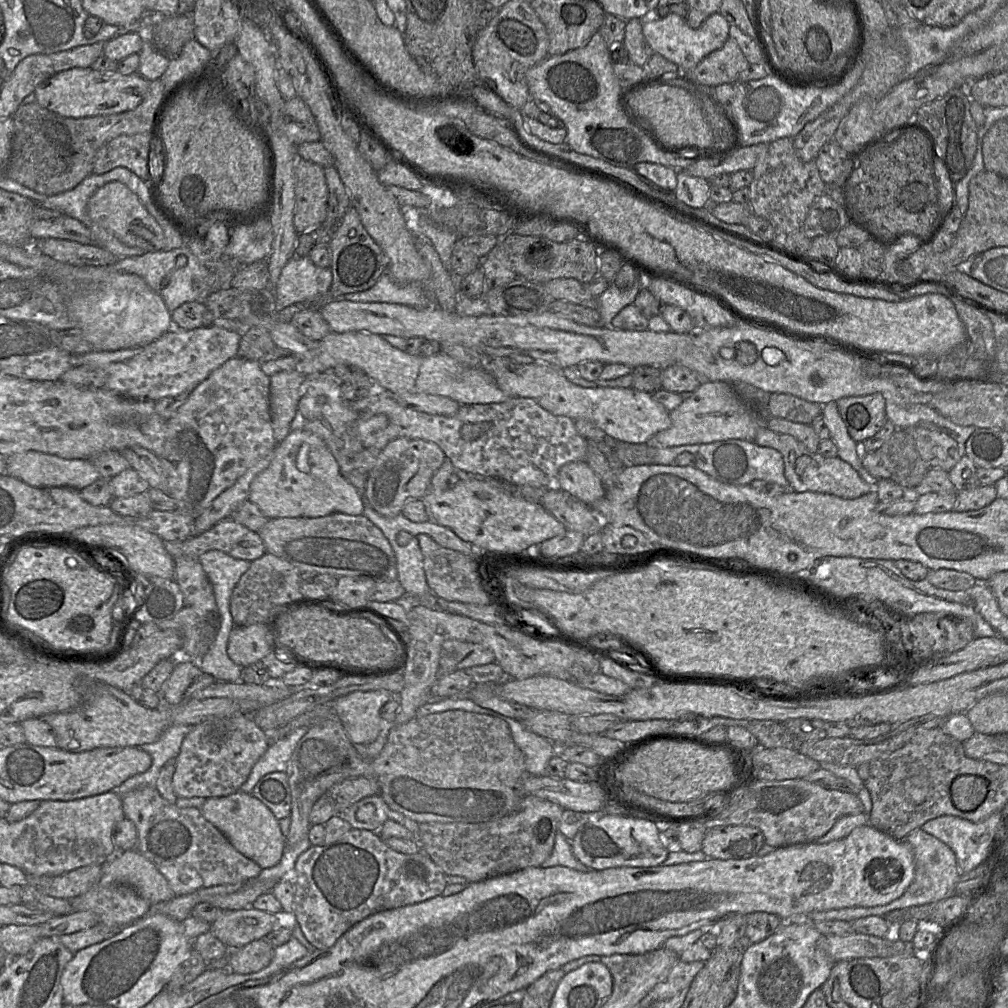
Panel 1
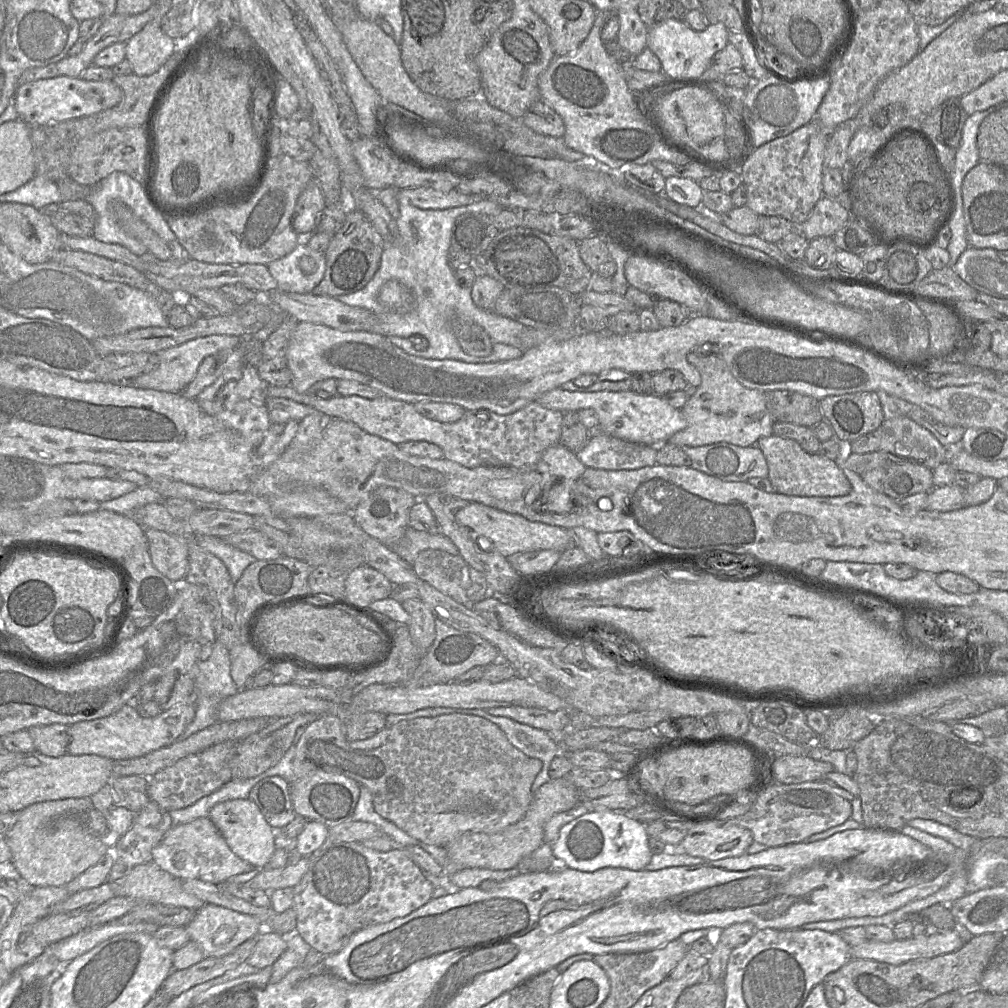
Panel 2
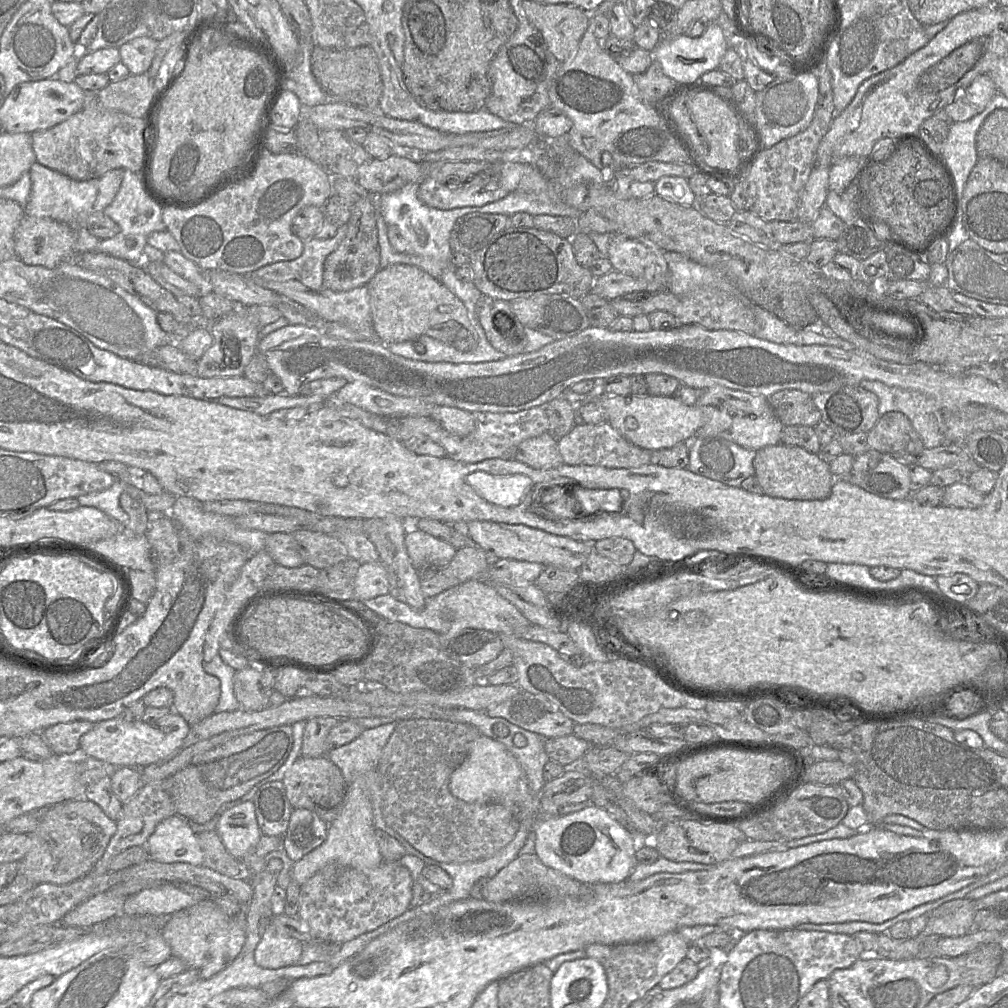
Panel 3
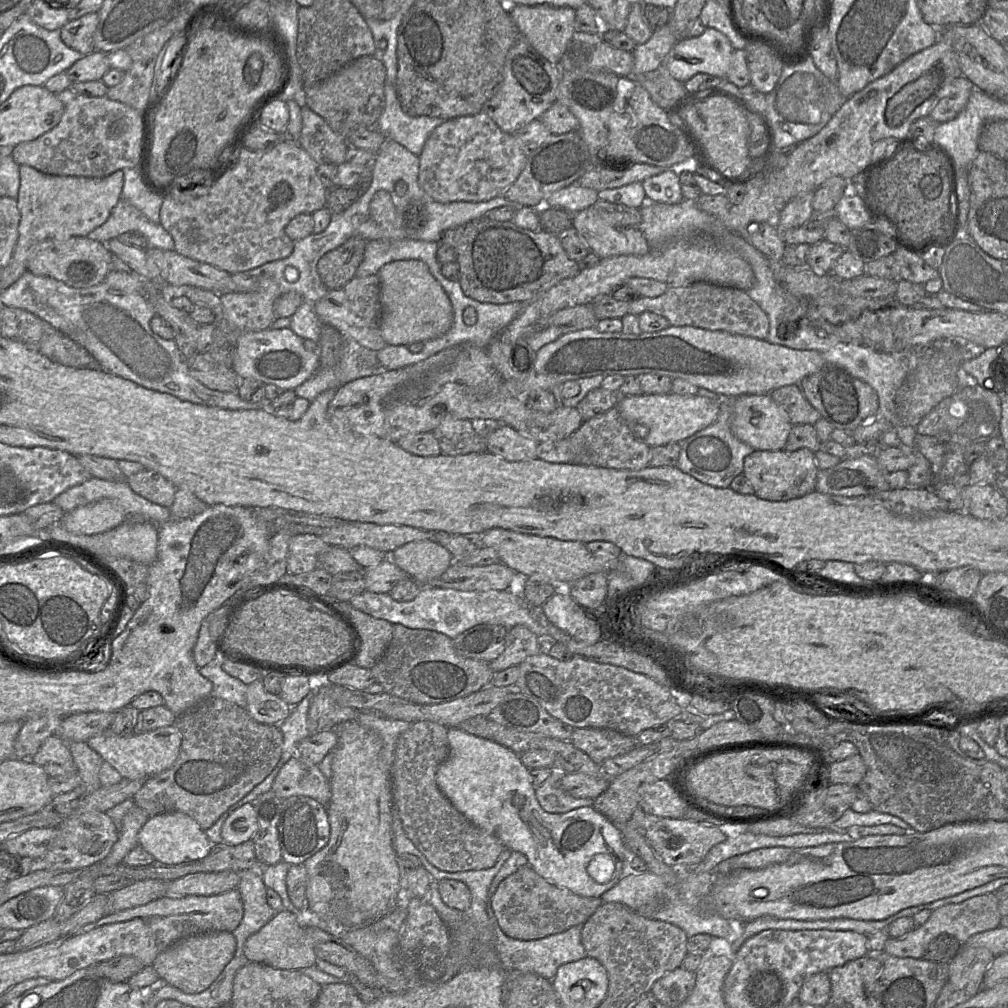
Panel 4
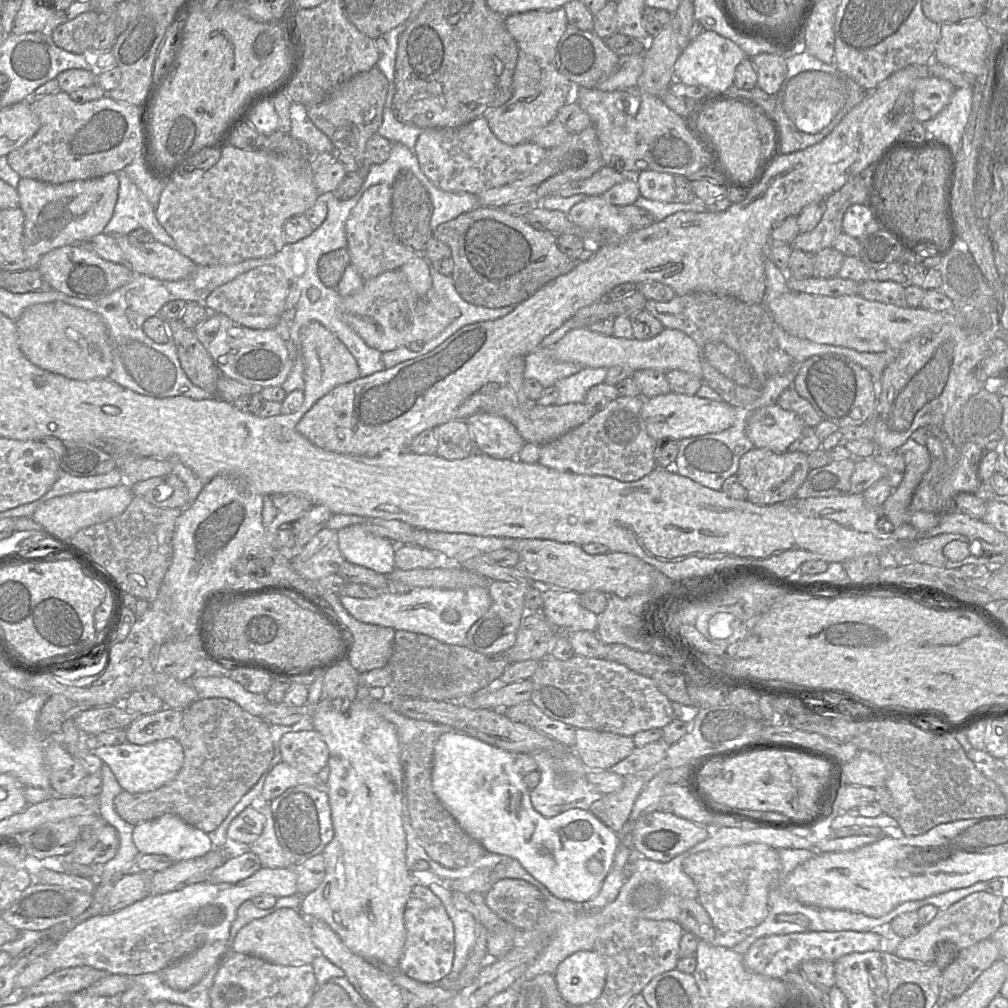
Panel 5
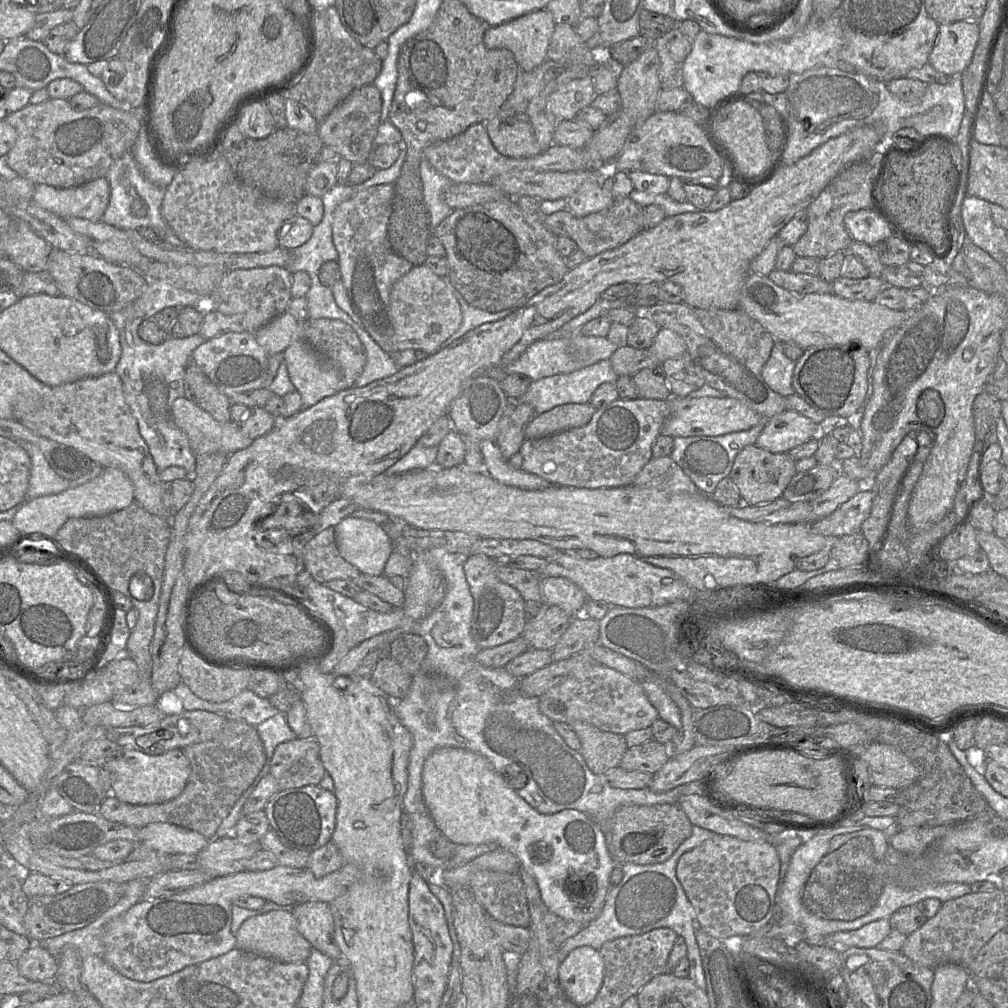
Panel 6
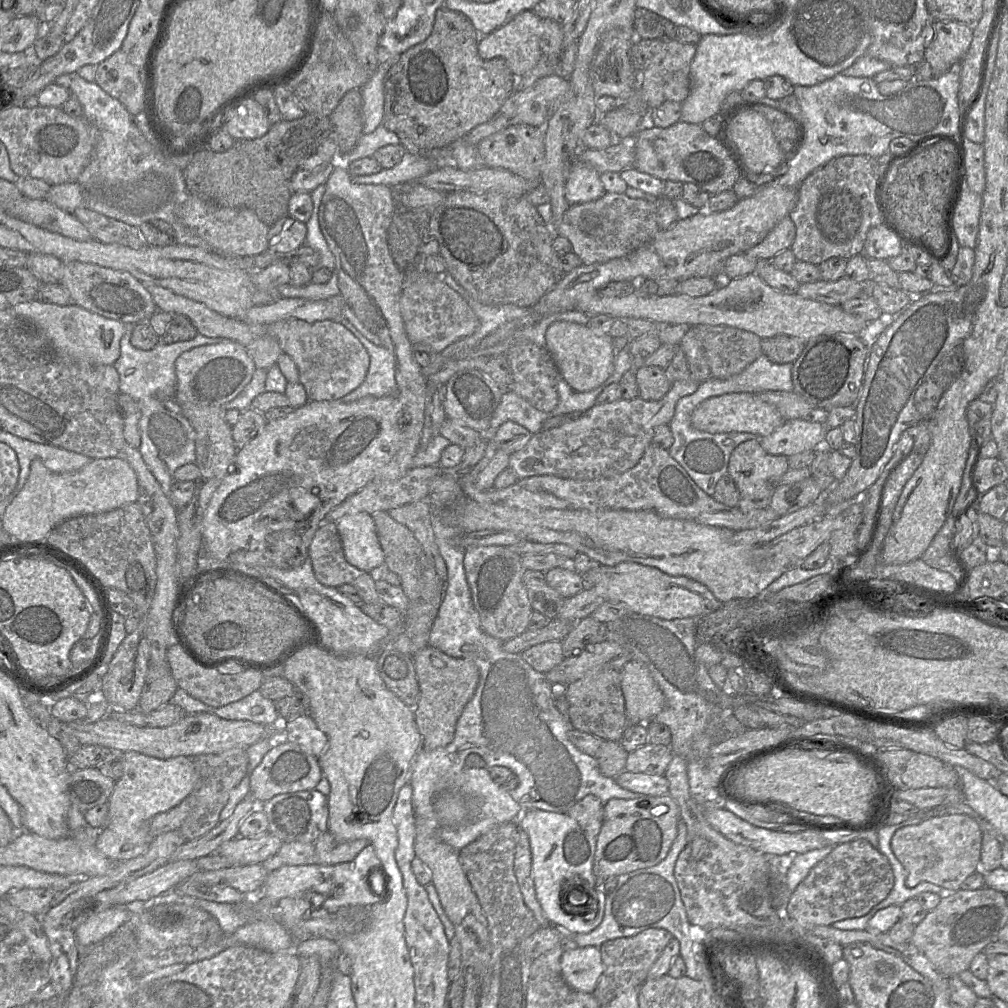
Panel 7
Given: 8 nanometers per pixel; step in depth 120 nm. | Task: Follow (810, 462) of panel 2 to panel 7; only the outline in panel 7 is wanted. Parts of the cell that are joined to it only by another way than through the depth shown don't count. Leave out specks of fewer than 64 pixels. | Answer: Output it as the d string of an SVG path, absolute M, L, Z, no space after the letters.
M759 439L744 441L735 447L730 455L727 474L735 482L739 492L738 509L744 513L769 507L778 479L789 469L788 457L768 454Z

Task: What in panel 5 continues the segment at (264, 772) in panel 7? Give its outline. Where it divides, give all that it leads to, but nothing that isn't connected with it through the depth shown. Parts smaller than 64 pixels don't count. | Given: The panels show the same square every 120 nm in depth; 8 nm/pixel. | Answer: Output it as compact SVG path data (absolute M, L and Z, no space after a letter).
M315 731L286 733L280 740L281 762L317 775L328 763L329 751L321 735Z

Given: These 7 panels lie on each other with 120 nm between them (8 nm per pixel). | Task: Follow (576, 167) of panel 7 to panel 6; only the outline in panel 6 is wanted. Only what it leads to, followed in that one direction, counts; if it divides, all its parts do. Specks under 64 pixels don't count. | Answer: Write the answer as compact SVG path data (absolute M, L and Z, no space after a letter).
M585 182L567 198L567 208L573 216L584 217L609 209L615 198L604 190L600 182Z

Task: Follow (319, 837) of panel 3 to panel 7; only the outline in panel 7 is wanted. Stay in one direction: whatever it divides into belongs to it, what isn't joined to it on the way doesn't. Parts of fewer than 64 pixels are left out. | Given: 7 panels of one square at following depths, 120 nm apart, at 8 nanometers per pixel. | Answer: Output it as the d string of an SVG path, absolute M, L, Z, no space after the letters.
M317 789L279 794L263 804L259 804L258 807L261 808L267 816L268 832L283 842L314 843L321 834L328 831L328 798Z

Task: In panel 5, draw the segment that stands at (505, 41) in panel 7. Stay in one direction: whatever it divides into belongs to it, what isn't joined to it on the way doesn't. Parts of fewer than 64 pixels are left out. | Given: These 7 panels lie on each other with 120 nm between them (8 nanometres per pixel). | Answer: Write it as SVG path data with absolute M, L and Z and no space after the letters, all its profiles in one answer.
M561 7L510 14L505 17L505 26L520 52L533 56L540 63L553 64L568 22Z

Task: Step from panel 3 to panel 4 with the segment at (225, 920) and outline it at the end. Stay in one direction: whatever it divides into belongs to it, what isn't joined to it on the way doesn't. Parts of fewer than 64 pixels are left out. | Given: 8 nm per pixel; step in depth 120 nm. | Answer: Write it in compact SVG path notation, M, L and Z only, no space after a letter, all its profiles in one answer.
M213 931L188 936L158 954L152 967L157 972L161 983L174 986L188 994L202 992L231 961L236 944L233 933L228 931Z

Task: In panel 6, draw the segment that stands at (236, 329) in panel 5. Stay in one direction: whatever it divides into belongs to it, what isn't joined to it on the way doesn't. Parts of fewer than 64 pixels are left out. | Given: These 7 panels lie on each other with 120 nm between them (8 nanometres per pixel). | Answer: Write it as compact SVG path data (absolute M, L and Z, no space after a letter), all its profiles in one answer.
M228 332L206 340L197 347L190 361L195 363L218 389L231 396L238 392L255 390L266 386L270 356L257 343L254 333Z

